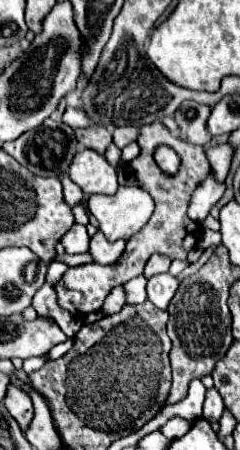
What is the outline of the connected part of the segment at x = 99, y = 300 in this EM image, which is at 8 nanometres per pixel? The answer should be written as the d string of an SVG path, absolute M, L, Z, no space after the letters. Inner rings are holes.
M161 121L149 123L141 127L139 139L137 139L141 153L139 157L135 157L129 163L129 169L133 171L139 187L143 187L155 201L155 211L151 221L139 231L135 233L135 237L131 237L127 241L127 247L123 251L123 255L119 257L119 261L115 265L99 265L99 263L85 263L85 265L77 265L77 267L69 267L65 271L65 275L55 283L55 291L57 291L57 303L61 309L67 309L73 317L85 317L87 313L99 311L103 307L105 297L111 293L113 287L125 285L129 279L143 275L145 263L149 261L151 255L165 255L169 259L187 259L187 253L191 249L195 249L199 235L201 235L201 225L193 219L189 219L187 209L193 197L193 191L199 187L199 181L207 179L207 173L211 173L209 161L205 157L205 149L203 147L193 147L193 145L185 145L185 141L181 141L179 137L171 135ZM159 145L169 145L177 151L177 155L181 157L181 169L177 171L177 175L169 177L165 175L155 159L153 159L153 151Z

